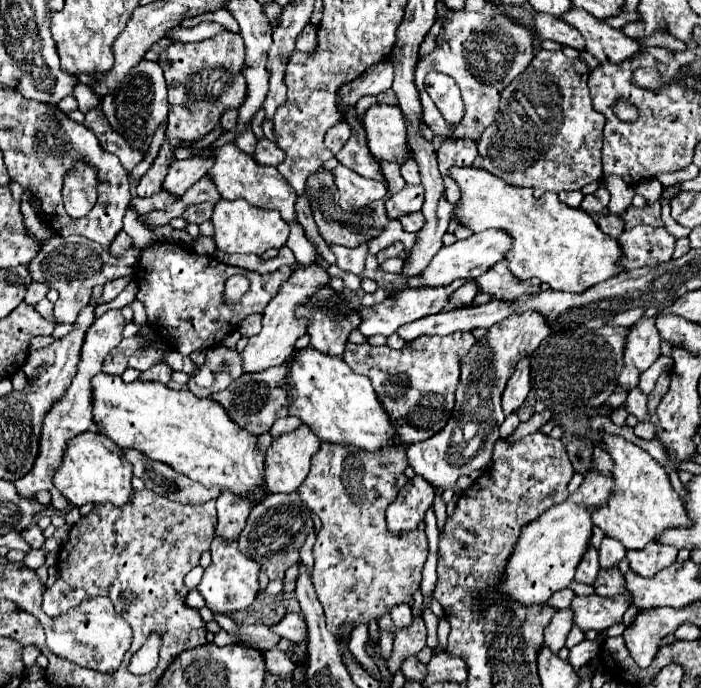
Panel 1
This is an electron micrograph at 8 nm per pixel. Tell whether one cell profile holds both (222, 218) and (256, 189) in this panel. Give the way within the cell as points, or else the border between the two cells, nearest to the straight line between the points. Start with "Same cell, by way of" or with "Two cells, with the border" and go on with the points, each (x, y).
Two cells, with the border (221, 199), (244, 199), (252, 204), (252, 206), (256, 206), (256, 208), (277, 210), (277, 213), (281, 214), (282, 220), (290, 225)

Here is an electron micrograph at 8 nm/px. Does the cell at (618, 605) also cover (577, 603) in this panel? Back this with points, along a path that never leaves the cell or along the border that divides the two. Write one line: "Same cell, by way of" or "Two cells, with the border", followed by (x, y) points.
Same cell, by way of (592, 620)

